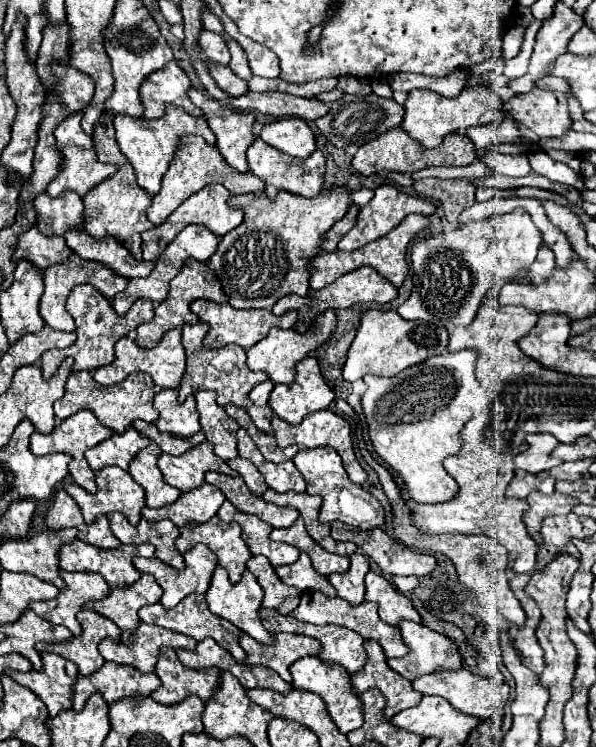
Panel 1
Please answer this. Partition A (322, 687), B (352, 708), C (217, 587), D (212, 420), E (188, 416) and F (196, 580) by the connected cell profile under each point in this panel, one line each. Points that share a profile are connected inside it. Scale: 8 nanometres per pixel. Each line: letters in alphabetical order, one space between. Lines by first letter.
A B
C
D
E
F

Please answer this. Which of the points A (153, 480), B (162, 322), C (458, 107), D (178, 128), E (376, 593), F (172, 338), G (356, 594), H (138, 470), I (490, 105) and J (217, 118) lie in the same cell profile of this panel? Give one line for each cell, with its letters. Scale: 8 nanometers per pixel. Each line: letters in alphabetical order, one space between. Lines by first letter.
A H
B
C I
D
E
F
G
J

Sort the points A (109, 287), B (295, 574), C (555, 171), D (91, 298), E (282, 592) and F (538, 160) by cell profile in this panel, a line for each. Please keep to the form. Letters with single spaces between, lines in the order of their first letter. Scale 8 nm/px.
A
B
C F
D
E

